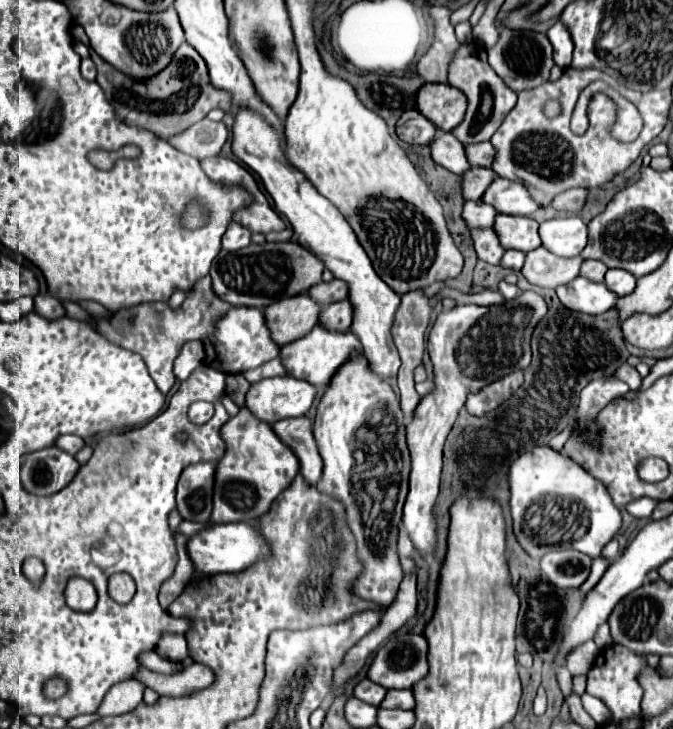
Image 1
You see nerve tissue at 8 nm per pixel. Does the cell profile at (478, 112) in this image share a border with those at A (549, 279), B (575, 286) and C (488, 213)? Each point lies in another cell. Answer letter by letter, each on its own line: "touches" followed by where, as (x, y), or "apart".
A: apart
B: apart
C: apart

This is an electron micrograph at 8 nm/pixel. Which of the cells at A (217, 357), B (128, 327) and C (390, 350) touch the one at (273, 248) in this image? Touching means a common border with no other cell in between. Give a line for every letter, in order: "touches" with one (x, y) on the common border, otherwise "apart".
A: touches (250, 306)
B: touches (217, 294)
C: touches (310, 251)

